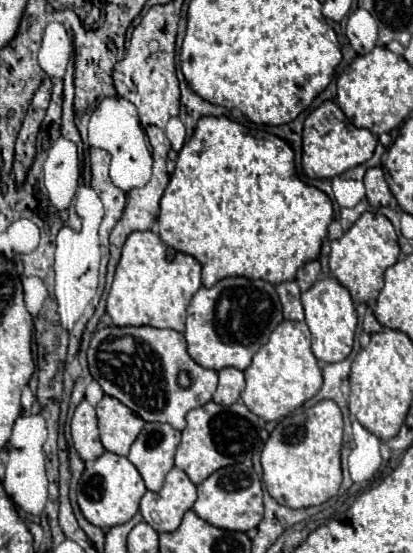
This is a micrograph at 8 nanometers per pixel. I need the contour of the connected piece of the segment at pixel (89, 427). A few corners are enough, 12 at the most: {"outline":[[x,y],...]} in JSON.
{"outline":[[82,400],[72,416],[74,448],[84,462],[104,454],[96,410]]}

